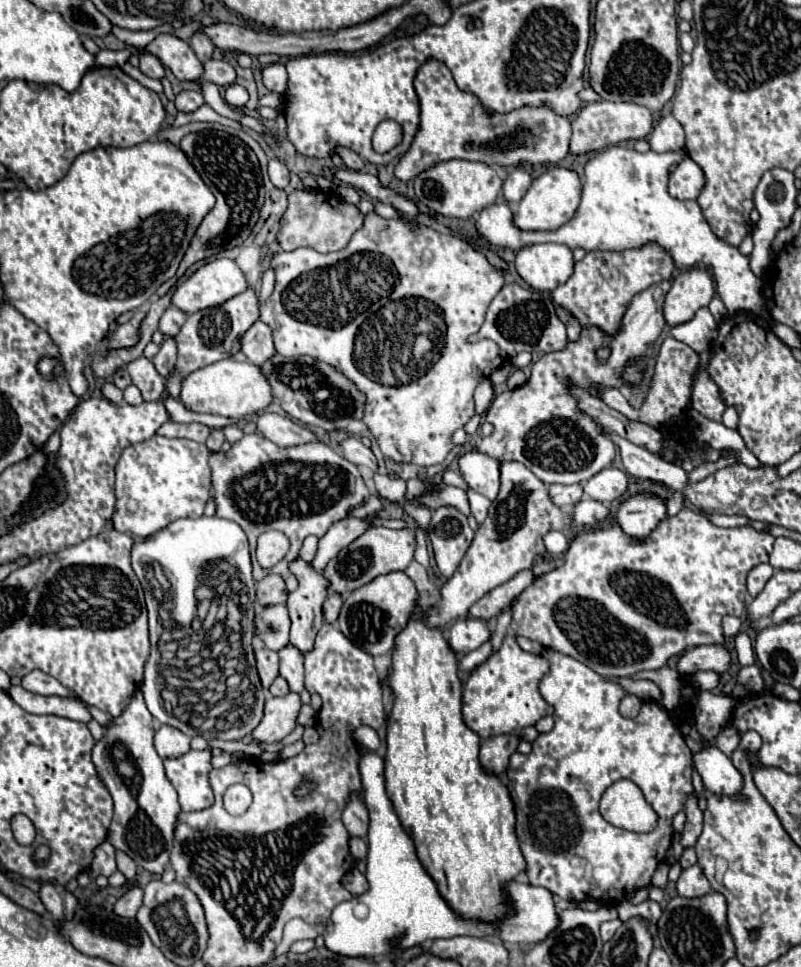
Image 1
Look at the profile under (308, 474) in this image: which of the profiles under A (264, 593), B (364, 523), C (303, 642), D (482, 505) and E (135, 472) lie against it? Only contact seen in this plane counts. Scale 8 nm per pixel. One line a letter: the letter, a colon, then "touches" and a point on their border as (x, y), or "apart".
A: touches (280, 576)
B: touches (333, 524)
C: touches (294, 574)
D: apart
E: touches (210, 474)

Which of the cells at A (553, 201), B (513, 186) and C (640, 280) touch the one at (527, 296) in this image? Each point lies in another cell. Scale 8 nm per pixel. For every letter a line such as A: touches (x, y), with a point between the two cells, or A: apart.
A: apart
B: apart
C: touches (552, 299)

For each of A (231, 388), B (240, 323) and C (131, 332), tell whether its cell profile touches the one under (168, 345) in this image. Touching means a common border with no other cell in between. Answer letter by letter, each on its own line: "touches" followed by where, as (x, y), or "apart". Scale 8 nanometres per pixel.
A: apart
B: touches (176, 357)
C: apart

